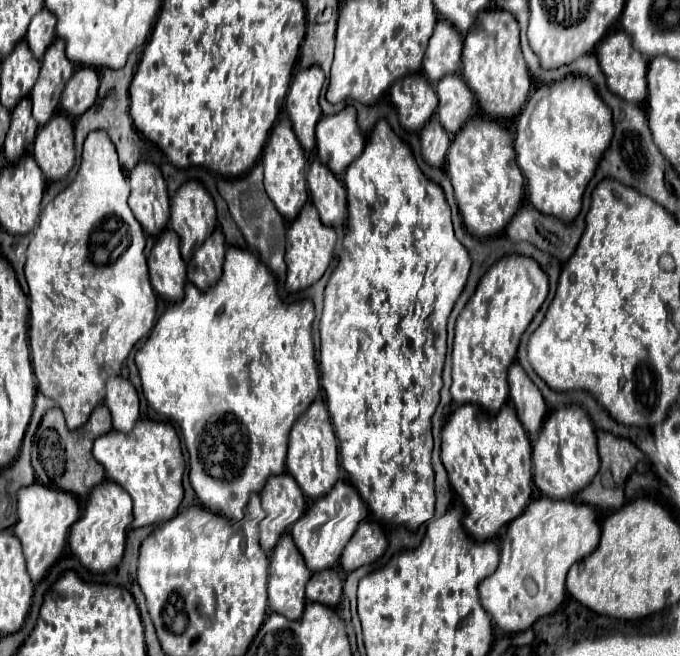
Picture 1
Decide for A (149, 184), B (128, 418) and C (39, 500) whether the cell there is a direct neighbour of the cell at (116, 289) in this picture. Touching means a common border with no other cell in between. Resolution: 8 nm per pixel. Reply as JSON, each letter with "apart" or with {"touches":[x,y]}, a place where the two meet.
{"A":{"touches":[131,208]},"B":{"touches":[105,387]},"C":"apart"}

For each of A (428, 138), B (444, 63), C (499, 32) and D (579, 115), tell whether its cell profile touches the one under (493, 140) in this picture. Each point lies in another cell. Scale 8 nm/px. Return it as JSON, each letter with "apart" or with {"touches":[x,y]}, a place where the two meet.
{"A":{"touches":[446,152]},"B":"apart","C":{"touches":[491,118]},"D":{"touches":[519,167]}}

